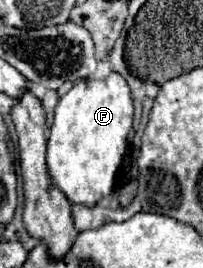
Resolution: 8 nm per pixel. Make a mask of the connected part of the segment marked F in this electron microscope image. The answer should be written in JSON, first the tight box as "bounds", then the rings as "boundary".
{"bounds":[46,73,132,205],"boundary":[[[110,73],[106,79],[80,79],[58,99],[46,161],[56,187],[68,201],[96,205],[104,195],[112,193],[116,171],[126,155],[132,119],[132,93],[120,73]]]}

